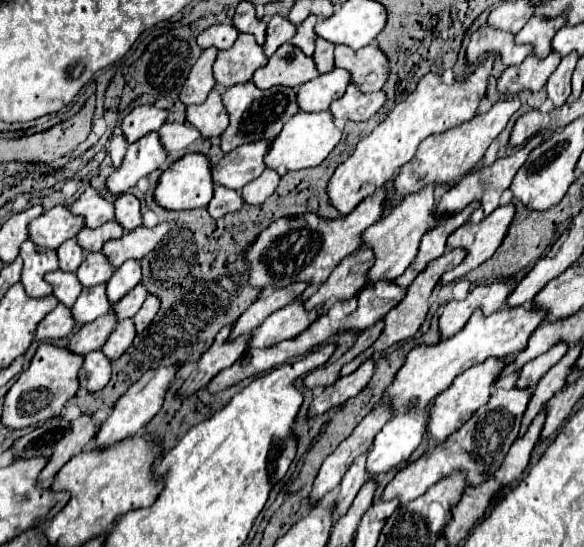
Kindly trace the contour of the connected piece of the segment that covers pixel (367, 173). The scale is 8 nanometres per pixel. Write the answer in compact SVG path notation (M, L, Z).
M491 53L475 67L473 73L469 73L465 79L455 79L451 85L443 83L441 75L427 73L417 83L417 89L409 93L405 101L397 103L393 111L385 117L385 121L379 123L367 137L363 137L363 141L357 143L353 155L335 169L327 187L333 207L341 215L351 213L365 197L373 195L379 187L383 187L387 179L391 179L405 163L415 157L415 151L425 137L433 133L443 133L445 129L451 129L461 121L473 119L481 99L485 97L487 79L491 75L493 63L495 55Z

